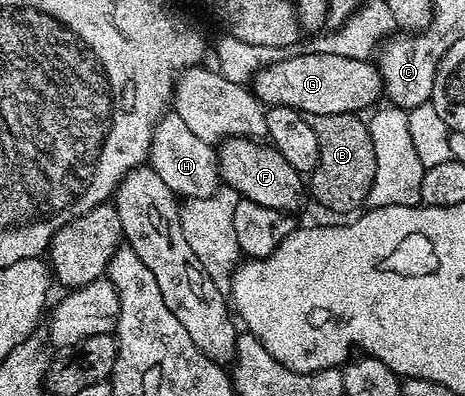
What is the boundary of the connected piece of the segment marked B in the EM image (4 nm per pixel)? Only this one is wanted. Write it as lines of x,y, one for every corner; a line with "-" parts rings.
345,112
336,115
314,115
307,117
315,133
319,155
316,166
308,176
308,192
324,208
336,214
359,211
369,199
370,188
375,176
375,154
371,144
369,125
357,113

